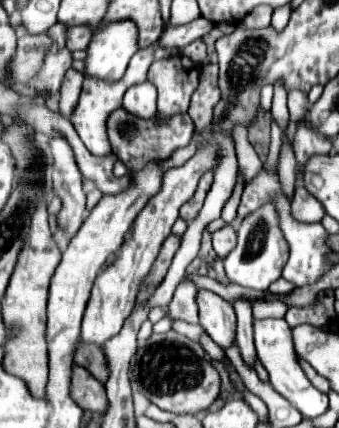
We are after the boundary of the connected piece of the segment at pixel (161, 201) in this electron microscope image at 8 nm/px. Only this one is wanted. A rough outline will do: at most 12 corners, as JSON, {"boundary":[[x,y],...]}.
{"boundary":[[210,136],[164,174],[94,282],[82,342],[102,348],[134,310],[180,206],[216,166]]}

